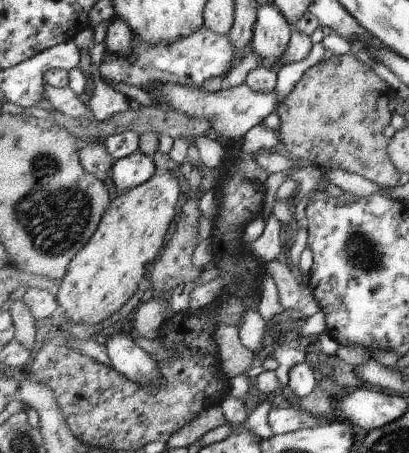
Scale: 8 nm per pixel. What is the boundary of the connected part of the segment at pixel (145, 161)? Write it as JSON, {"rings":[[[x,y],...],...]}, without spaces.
{"rings":[[[141,151],[129,154],[127,157],[117,160],[113,165],[113,183],[116,191],[123,189],[133,189],[157,172],[152,156],[148,156]]]}

